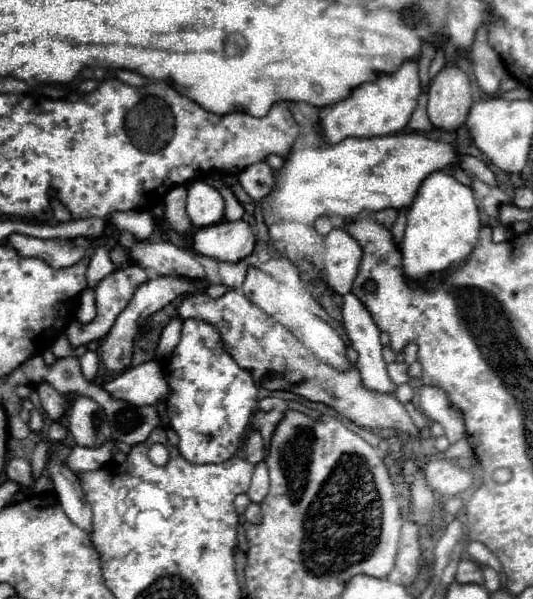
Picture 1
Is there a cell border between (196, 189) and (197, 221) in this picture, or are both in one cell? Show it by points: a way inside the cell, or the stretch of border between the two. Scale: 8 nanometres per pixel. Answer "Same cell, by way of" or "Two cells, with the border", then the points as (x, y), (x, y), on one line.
Same cell, by way of (193, 204)

